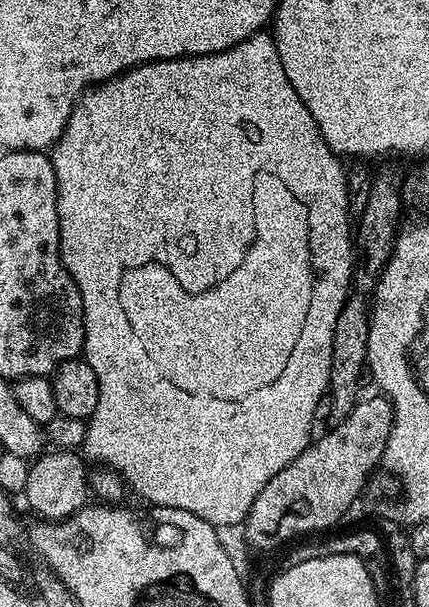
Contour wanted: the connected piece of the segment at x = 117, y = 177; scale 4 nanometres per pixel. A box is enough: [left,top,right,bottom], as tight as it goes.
[49,31,353,527]

